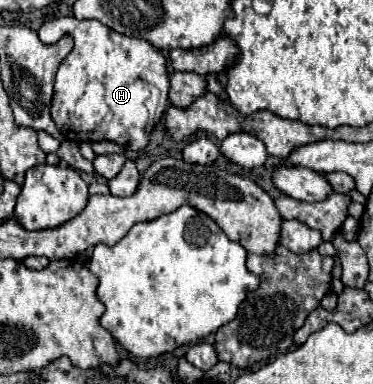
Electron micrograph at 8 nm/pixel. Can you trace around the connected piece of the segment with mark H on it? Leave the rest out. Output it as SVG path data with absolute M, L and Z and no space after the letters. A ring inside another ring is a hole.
M74 16L54 18L38 30L44 44L56 44L66 34L74 38L74 48L62 60L56 74L50 106L54 124L72 142L112 140L122 148L142 150L149 143L148 123L157 124L169 104L166 58L150 42L122 36L98 20L78 20ZM152 88L157 88L161 97L156 107L148 108L145 102ZM148 109L156 109L154 121Z

